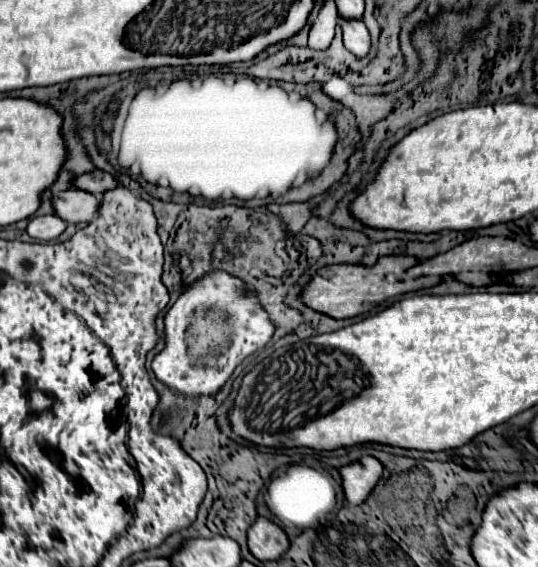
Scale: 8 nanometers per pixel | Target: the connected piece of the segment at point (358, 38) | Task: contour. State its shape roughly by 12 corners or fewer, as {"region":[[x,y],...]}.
{"region":[[342,19],[344,45],[366,55],[370,33],[360,19]]}

